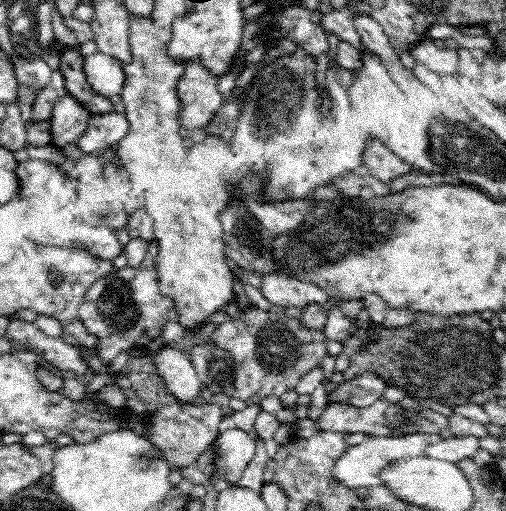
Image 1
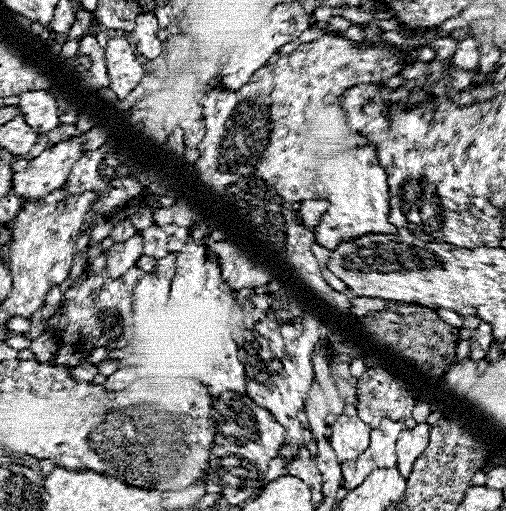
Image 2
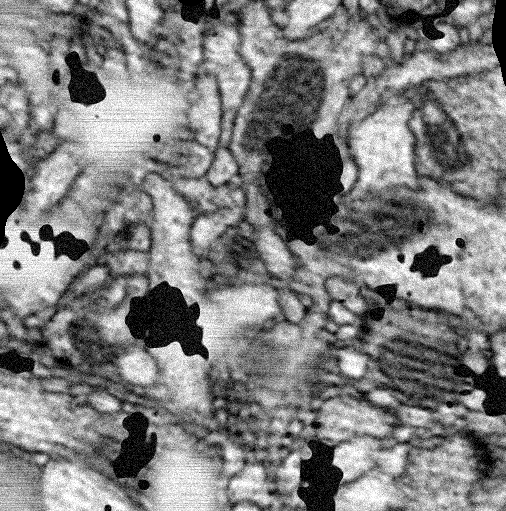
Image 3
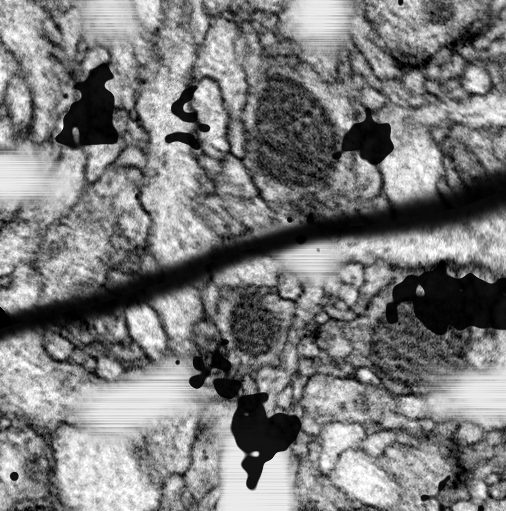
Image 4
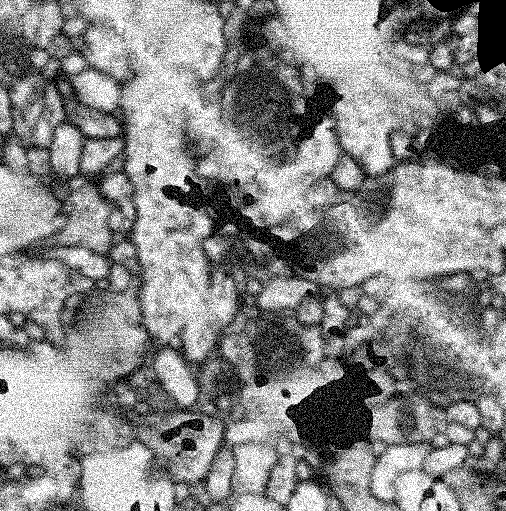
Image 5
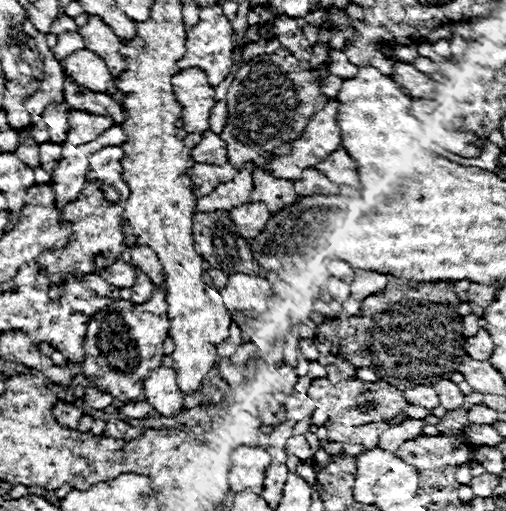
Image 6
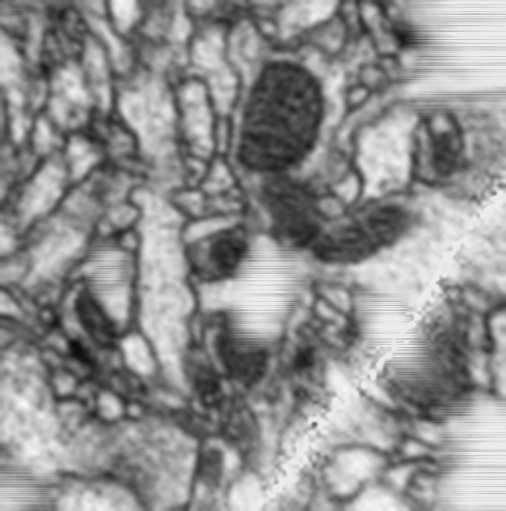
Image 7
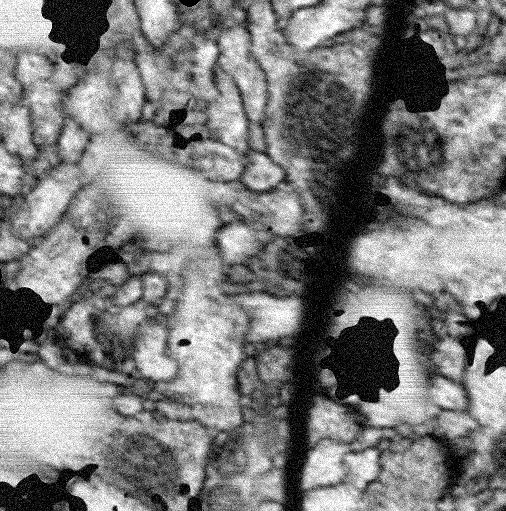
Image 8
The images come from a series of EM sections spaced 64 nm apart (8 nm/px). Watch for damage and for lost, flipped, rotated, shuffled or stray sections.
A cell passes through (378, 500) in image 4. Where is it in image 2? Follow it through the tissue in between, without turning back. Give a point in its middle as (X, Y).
(377, 492)

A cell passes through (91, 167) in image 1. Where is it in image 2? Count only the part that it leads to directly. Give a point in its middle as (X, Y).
(44, 240)

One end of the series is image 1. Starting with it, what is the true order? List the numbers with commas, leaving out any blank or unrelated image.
1, 5, 6, 4, 7, 3, 8, 2

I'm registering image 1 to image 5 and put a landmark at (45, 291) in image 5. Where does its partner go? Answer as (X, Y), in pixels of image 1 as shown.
(64, 286)

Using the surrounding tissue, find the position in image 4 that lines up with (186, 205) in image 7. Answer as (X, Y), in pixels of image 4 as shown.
(205, 214)

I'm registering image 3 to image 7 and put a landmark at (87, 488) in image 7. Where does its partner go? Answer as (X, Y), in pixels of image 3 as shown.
(76, 458)

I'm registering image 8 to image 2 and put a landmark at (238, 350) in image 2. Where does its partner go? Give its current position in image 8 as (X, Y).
(243, 399)

